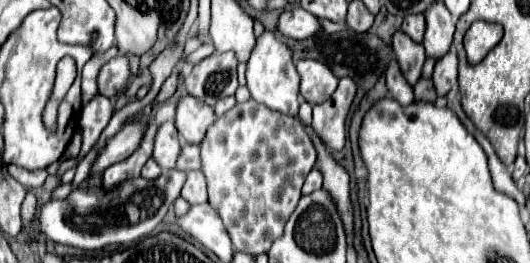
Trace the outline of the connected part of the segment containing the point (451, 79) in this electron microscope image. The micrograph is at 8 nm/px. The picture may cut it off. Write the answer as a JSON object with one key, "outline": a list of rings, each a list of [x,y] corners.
{"outline":[[[453,47],[441,59],[435,61],[433,83],[435,83],[439,97],[445,97],[445,93],[451,87],[457,87],[457,55]]]}

